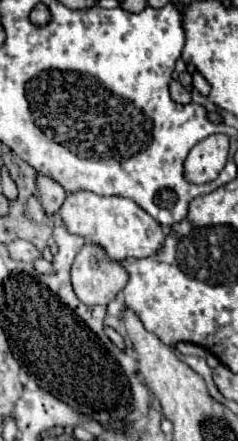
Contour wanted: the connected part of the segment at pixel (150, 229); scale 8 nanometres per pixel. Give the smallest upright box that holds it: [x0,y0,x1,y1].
[59,191,165,261]

